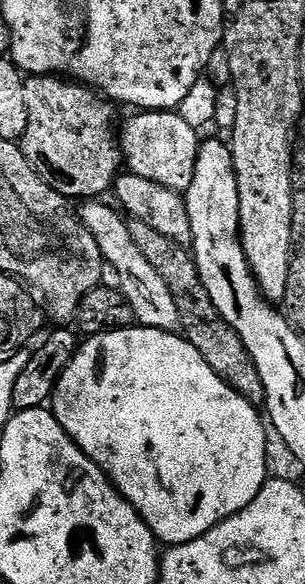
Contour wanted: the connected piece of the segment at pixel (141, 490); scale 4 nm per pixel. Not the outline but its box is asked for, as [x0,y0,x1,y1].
[51,327,269,547]

